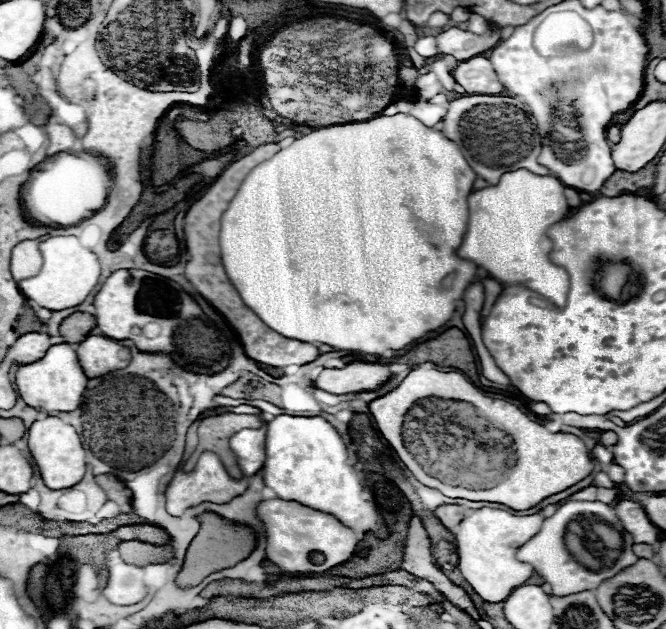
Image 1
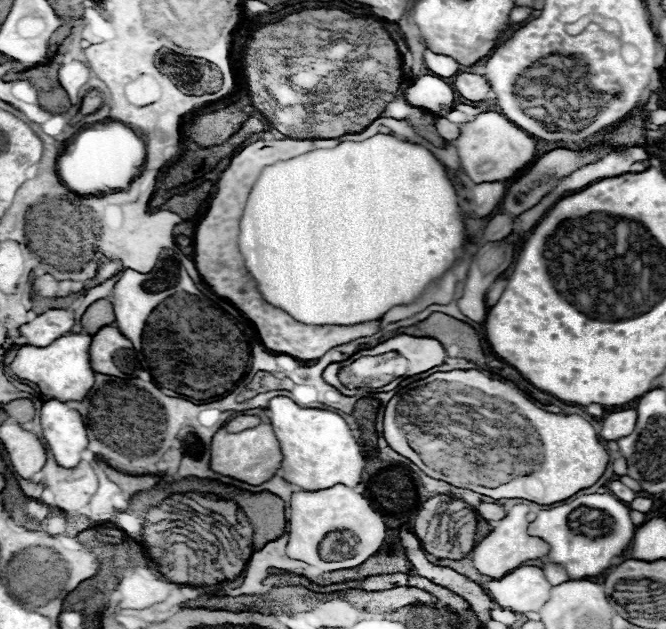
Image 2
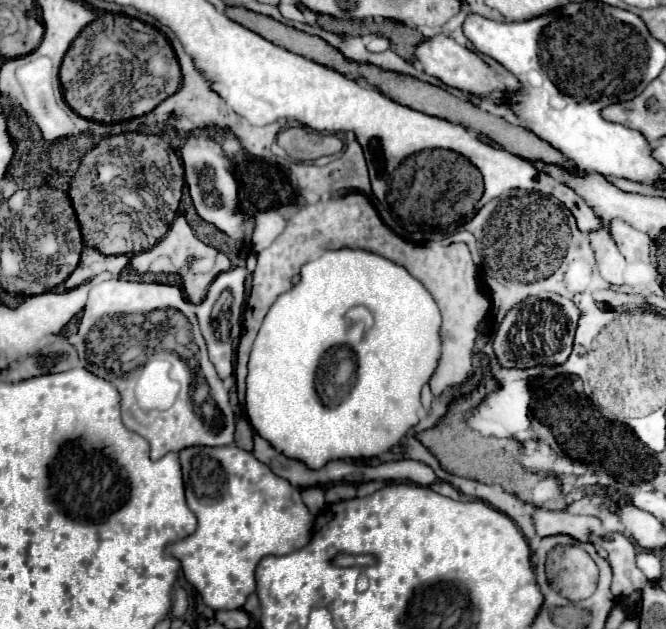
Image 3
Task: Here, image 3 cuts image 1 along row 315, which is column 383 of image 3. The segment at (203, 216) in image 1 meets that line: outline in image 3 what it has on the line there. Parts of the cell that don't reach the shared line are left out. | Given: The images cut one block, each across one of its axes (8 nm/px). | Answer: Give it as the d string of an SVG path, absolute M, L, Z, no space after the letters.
M350 192L344 196L320 200L316 204L300 208L290 220L286 230L262 252L258 252L258 262L252 274L252 292L246 302L244 312L244 326L238 346L238 360L236 360L236 380L238 380L238 400L240 408L244 408L244 380L246 380L246 364L250 356L252 342L258 334L258 328L268 312L268 308L274 304L274 300L290 290L292 278L298 276L298 270L302 264L314 258L314 248L342 248L342 246L354 246L354 248L366 248L374 250L376 254L382 254L384 258L390 258L392 262L398 262L410 270L428 290L434 294L434 300L438 302L442 310L442 366L434 372L434 378L430 378L430 388L434 396L444 394L444 390L462 386L468 382L474 374L472 368L472 354L474 344L478 338L480 322L486 318L490 310L490 300L482 290L480 278L478 278L478 266L472 260L472 254L464 242L452 242L452 244L440 244L440 242L428 242L424 246L416 246L398 234L394 234L378 216L370 200L362 192Z

